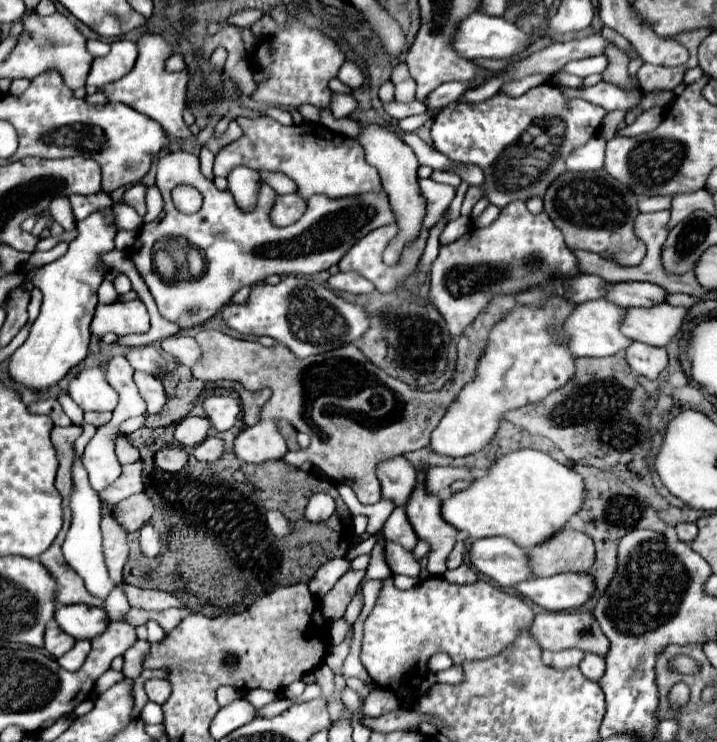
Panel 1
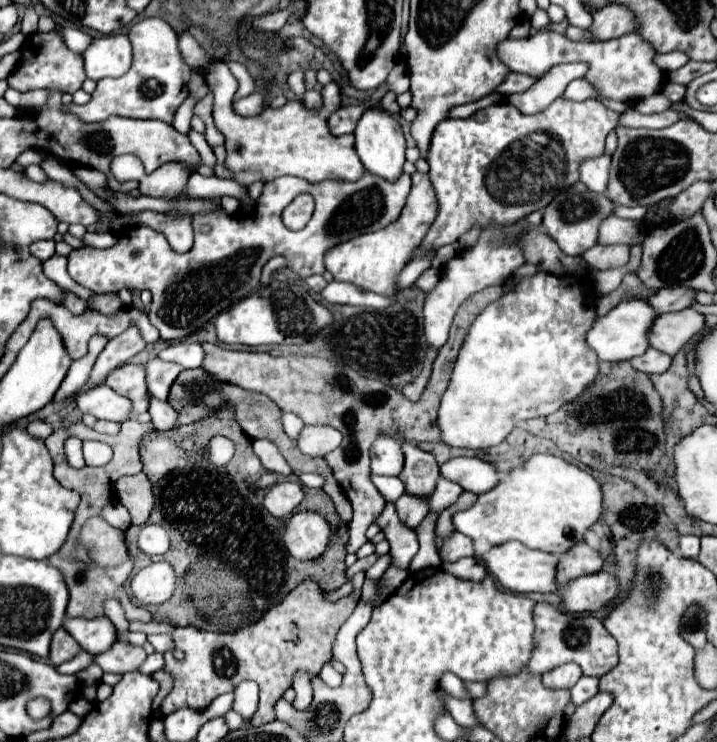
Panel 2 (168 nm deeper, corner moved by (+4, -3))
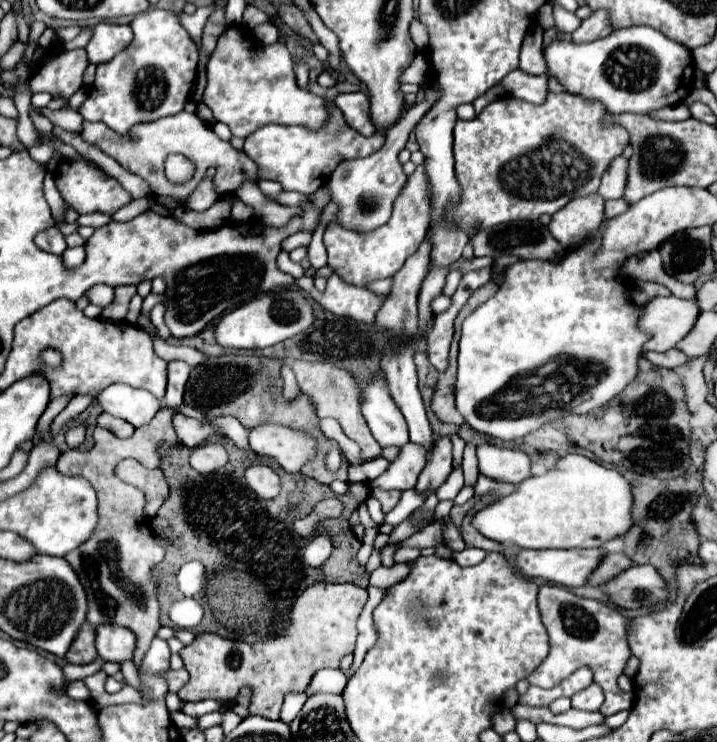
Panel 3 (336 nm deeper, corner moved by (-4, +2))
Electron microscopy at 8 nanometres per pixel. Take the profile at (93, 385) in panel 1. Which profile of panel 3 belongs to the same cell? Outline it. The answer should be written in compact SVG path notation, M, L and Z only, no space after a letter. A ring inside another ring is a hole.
M128 384L108 386L98 396L98 404L104 412L130 422L134 428L148 424L162 406L162 402L158 402L158 398L148 390L132 388Z

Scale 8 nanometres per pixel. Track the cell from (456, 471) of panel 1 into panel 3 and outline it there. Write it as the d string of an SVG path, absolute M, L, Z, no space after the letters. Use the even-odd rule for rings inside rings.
M494 444L478 446L478 468L482 474L494 480L520 484L522 480L530 478L530 458L526 452L500 448Z

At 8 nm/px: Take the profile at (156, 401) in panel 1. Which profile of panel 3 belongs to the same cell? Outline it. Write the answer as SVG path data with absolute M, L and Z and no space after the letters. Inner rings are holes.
M174 416L174 428L176 434L180 438L180 444L188 446L188 448L196 448L204 442L208 442L208 438L222 434L216 426L212 424L204 424L196 418L188 418L188 416Z

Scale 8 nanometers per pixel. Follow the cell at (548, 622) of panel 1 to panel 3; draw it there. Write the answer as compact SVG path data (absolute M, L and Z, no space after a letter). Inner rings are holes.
M544 584L538 594L538 608L542 614L542 624L548 630L550 636L550 654L546 660L528 676L528 682L540 688L552 688L560 684L560 680L568 678L576 668L588 666L592 668L594 682L602 688L606 700L600 708L604 716L612 716L620 710L632 708L636 696L626 694L618 688L616 678L622 674L630 654L626 634L630 618L622 616L620 610L610 608L598 600L580 598L566 588L560 588L556 584Z

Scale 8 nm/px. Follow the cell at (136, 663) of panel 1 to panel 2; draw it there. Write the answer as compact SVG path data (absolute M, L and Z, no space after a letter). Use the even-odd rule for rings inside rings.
M152 653L152 655L148 655L148 657L146 657L146 663L140 665L140 669L142 669L144 673L154 673L154 671L160 671L162 667L164 667L164 657L162 657L162 653Z

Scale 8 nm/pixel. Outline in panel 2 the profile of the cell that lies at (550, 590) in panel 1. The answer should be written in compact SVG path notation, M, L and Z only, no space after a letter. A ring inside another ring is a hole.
M594 573L572 579L564 585L558 585L556 595L562 599L562 605L570 613L584 613L584 611L598 611L606 603L616 597L616 577L610 573Z

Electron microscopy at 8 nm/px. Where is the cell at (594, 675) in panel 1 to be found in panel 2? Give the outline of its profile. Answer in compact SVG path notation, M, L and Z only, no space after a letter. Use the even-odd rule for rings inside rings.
M580 677L580 681L570 689L572 693L572 703L574 705L582 705L584 701L588 701L590 697L594 697L598 693L598 677Z

